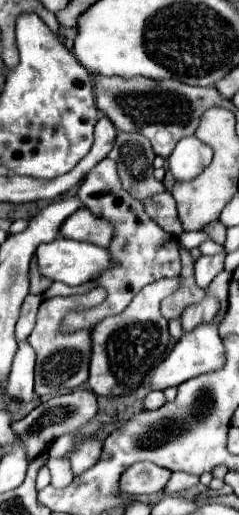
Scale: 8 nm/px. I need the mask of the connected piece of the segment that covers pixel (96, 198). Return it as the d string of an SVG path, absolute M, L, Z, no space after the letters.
M102 159L82 181L78 189L78 197L82 205L90 207L92 213L98 217L104 217L114 223L116 227L116 237L112 239L108 251L112 253L112 269L108 273L102 273L96 281L100 287L108 291L106 301L100 307L92 307L88 311L76 311L70 313L64 321L64 329L82 329L82 327L92 327L98 325L104 317L116 315L126 309L126 305L132 301L132 297L146 287L148 283L154 283L164 277L176 277L180 273L180 253L178 253L178 241L166 233L158 223L154 223L142 203L122 187L122 181L118 177L116 163L112 159Z

